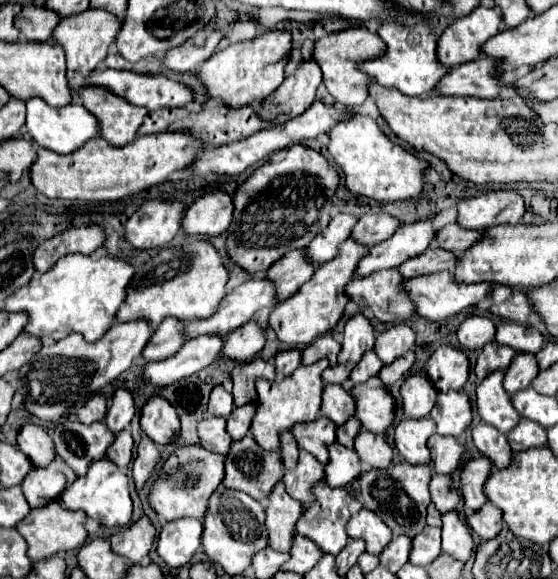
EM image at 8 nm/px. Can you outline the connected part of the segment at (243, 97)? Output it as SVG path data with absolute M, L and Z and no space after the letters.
M280 30L266 32L254 40L236 42L212 54L212 58L208 58L208 62L204 62L204 66L196 70L196 76L210 100L220 100L228 108L248 106L254 100L264 100L282 84L290 50L292 50L290 32Z

